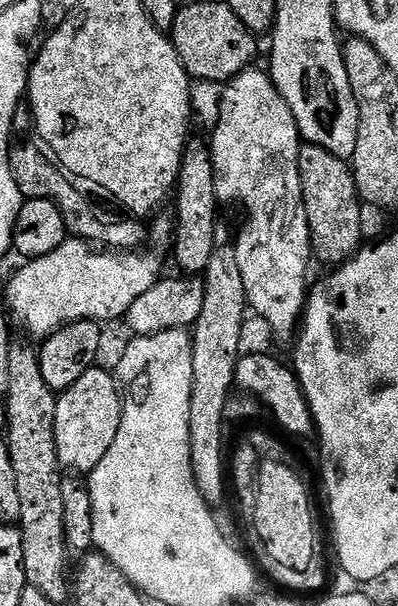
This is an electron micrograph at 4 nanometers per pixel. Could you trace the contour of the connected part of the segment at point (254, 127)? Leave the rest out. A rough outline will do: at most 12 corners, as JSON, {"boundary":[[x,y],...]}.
{"boundary":[[265,68],[209,138],[247,306],[289,342],[312,262],[296,115]]}

